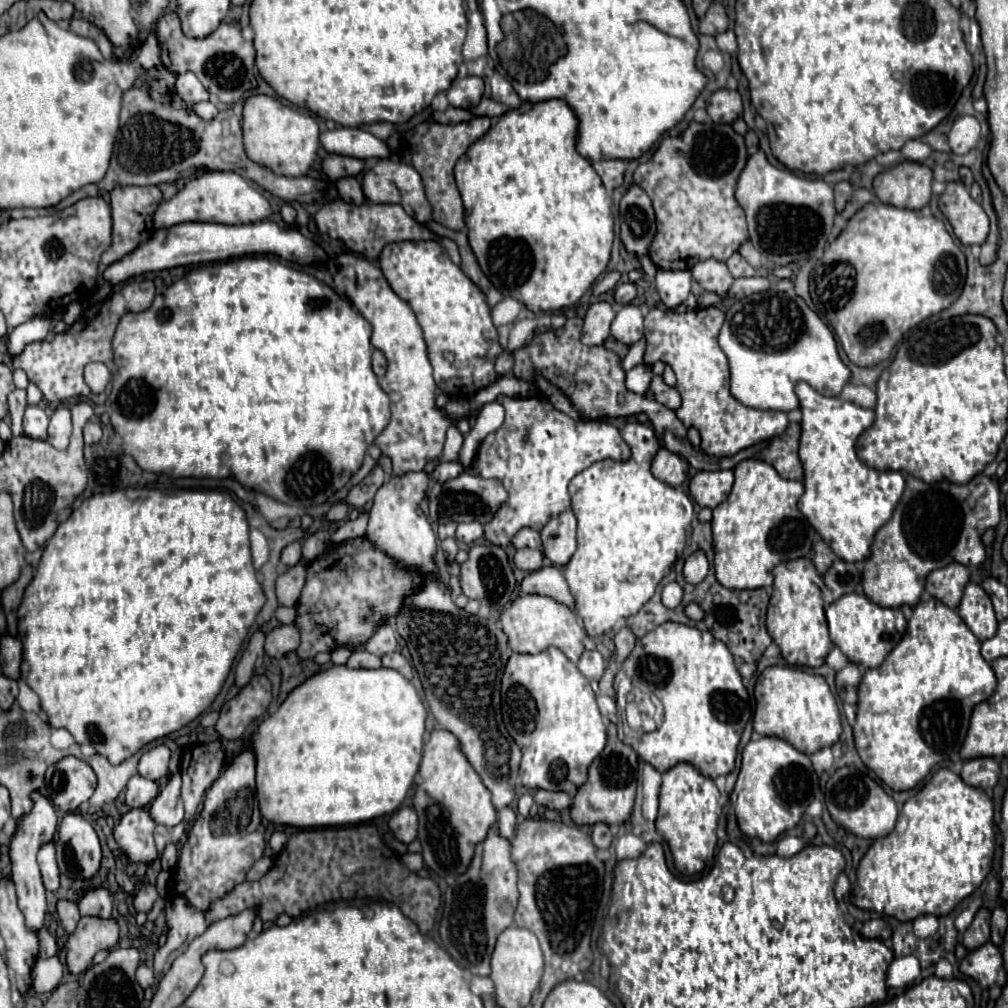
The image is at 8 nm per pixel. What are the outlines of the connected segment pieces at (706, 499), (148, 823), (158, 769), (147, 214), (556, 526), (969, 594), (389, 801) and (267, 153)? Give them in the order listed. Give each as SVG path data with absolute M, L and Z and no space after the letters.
M731 470L699 471L689 481L689 491L699 507L715 509L727 499L733 483L734 474Z
M147 807L127 811L113 831L115 843L133 863L151 863L157 859L157 849L153 843L155 821Z
M159 745L159 747L145 751L141 761L139 761L139 775L153 779L153 781L161 779L167 773L169 755L171 755L171 751L167 745Z
M115 187L111 191L111 215L113 215L113 241L111 247L101 255L101 265L107 267L127 253L131 253L137 245L147 241L153 235L153 213L161 203L161 191L157 187Z
M563 511L551 519L543 531L543 553L553 565L565 565L575 553L575 515L573 511Z
M969 583L965 587L965 593L961 599L961 605L957 607L957 613L979 641L985 641L985 639L995 635L997 619L993 613L991 599L981 589L981 585Z
M331 665L317 675L303 681L299 687L295 687L287 699L279 705L277 713L269 715L255 735L251 737L251 749L257 757L257 799L261 807L261 815L277 825L293 825L293 827L329 827L329 825L353 825L363 823L381 815L389 815L399 809L403 803L413 777L419 769L421 761L421 749L423 749L423 735L425 735L425 707L415 691L415 687L395 669L379 667L379 669L349 669L347 665Z
M251 95L243 105L243 145L247 157L277 175L301 177L309 171L319 149L319 125L311 115L285 107L269 95Z

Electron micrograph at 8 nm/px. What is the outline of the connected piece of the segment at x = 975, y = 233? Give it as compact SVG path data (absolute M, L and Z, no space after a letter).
M951 181L939 197L939 209L949 219L957 239L963 245L981 245L989 233L989 219L975 203L963 183Z

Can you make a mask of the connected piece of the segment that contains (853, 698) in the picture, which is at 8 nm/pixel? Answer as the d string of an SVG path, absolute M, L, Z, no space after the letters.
M849 661L841 671L837 671L835 675L835 683L837 683L837 693L841 697L841 701L855 705L857 703L857 685L861 681L861 671L859 667Z

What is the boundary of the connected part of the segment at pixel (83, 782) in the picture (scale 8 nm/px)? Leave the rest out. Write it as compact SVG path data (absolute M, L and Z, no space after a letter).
M65 757L51 765L45 773L45 781L51 789L51 803L65 813L89 801L97 785L93 769L77 757Z

